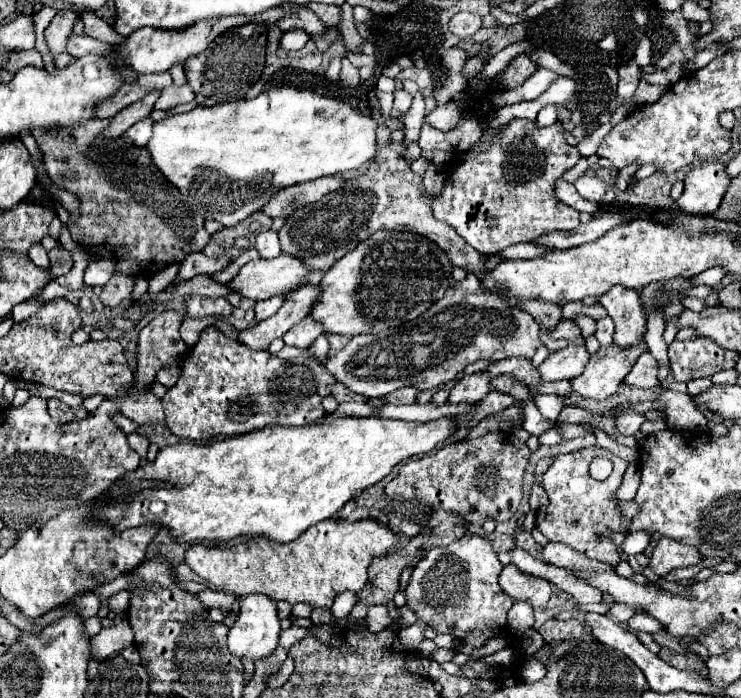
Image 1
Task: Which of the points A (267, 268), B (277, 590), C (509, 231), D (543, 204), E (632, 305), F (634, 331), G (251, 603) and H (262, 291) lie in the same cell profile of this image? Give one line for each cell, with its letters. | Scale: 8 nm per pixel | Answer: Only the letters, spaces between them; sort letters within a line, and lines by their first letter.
A H
B
C D
E F
G

